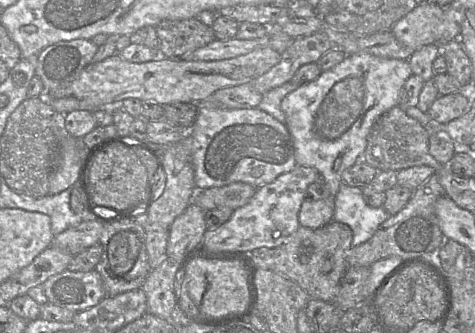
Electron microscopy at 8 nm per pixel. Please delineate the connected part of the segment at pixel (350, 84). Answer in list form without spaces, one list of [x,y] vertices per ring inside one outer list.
[[[367,53],[346,55],[344,60],[333,68],[321,72],[314,81],[301,85],[281,102],[287,127],[294,146],[297,166],[315,168],[327,185],[330,196],[322,200],[305,198],[298,214],[299,224],[309,229],[321,228],[333,220],[334,201],[343,172],[360,161],[367,145],[368,134],[376,120],[391,108],[398,106],[402,87],[412,75],[408,60],[376,57]]]

